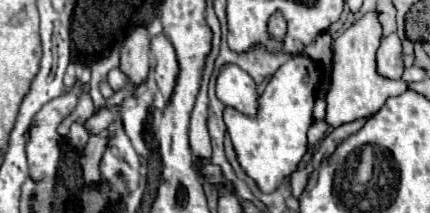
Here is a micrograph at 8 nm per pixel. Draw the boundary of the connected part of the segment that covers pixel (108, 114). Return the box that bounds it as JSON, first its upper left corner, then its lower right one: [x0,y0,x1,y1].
[84,108,118,134]

